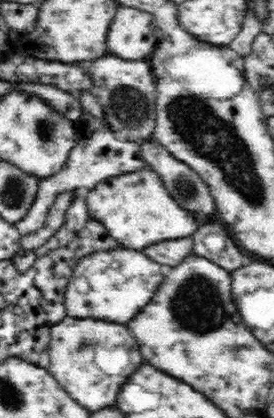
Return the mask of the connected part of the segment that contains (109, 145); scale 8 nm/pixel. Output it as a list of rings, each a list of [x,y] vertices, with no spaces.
[[[85,112],[81,124],[76,129],[76,144],[71,148],[65,164],[55,174],[40,177],[36,201],[29,209],[29,214],[25,216],[25,219],[17,222],[16,228],[22,235],[36,232],[45,225],[49,211],[60,194],[71,193],[83,188],[88,191],[97,186],[99,182],[103,182],[105,178],[137,170],[146,162],[142,157],[141,147],[137,143],[133,143],[133,140],[118,137],[107,124],[91,117],[87,112]]]

